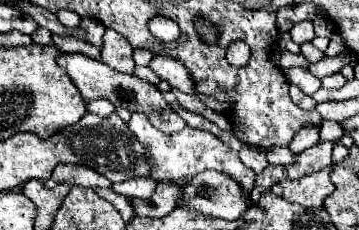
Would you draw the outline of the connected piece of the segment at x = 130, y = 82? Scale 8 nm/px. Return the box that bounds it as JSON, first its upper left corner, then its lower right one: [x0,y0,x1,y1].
[57,52,185,134]

